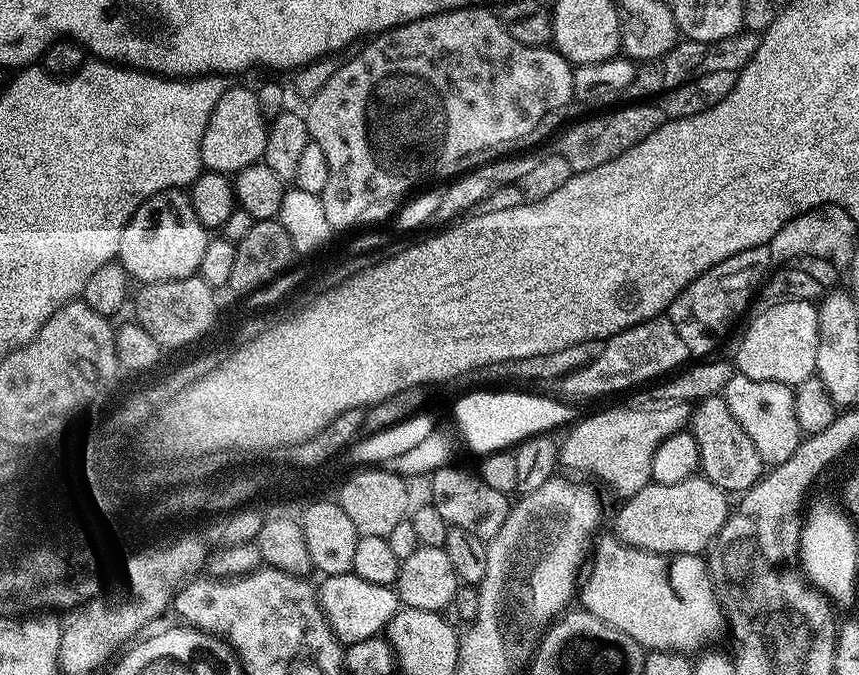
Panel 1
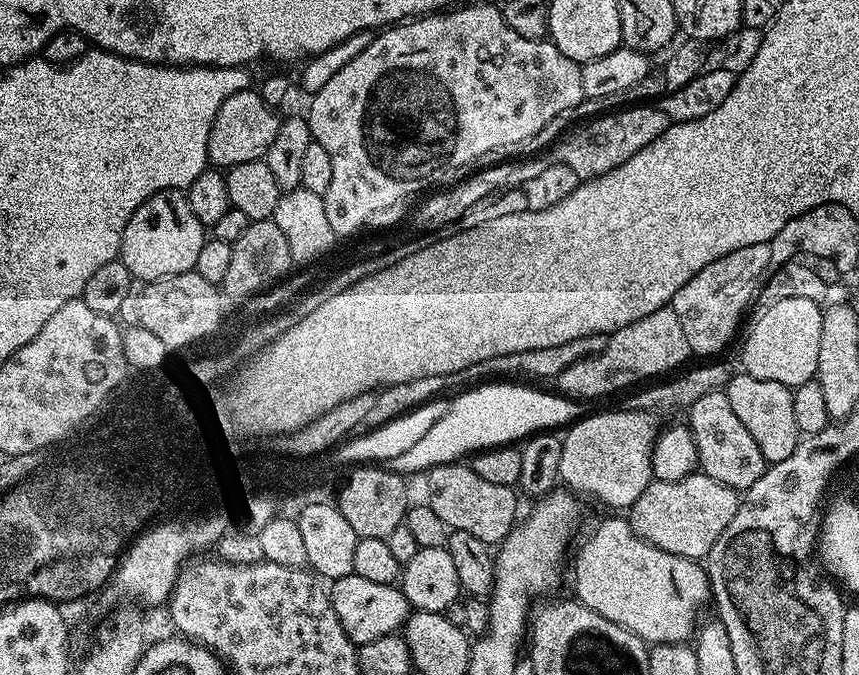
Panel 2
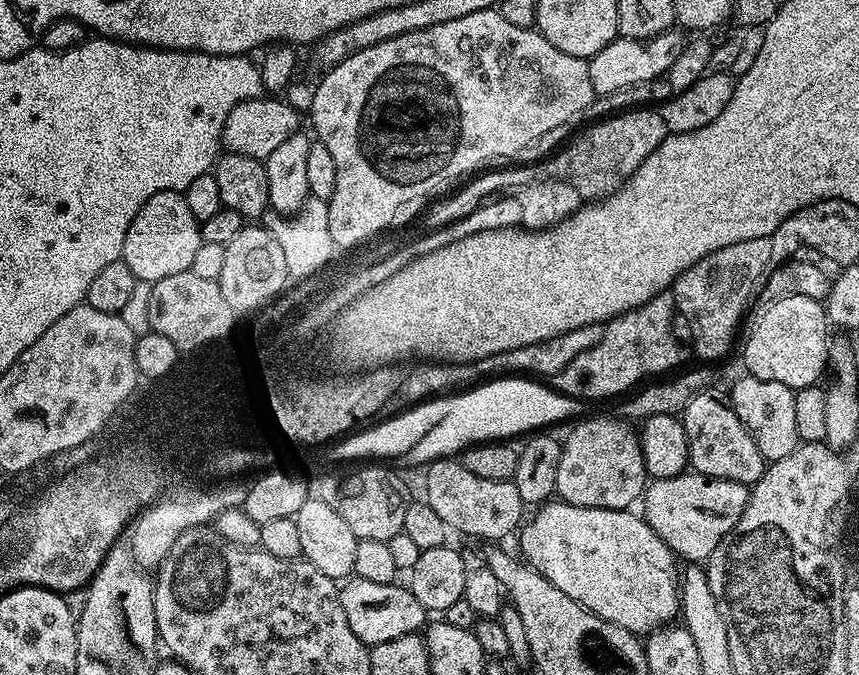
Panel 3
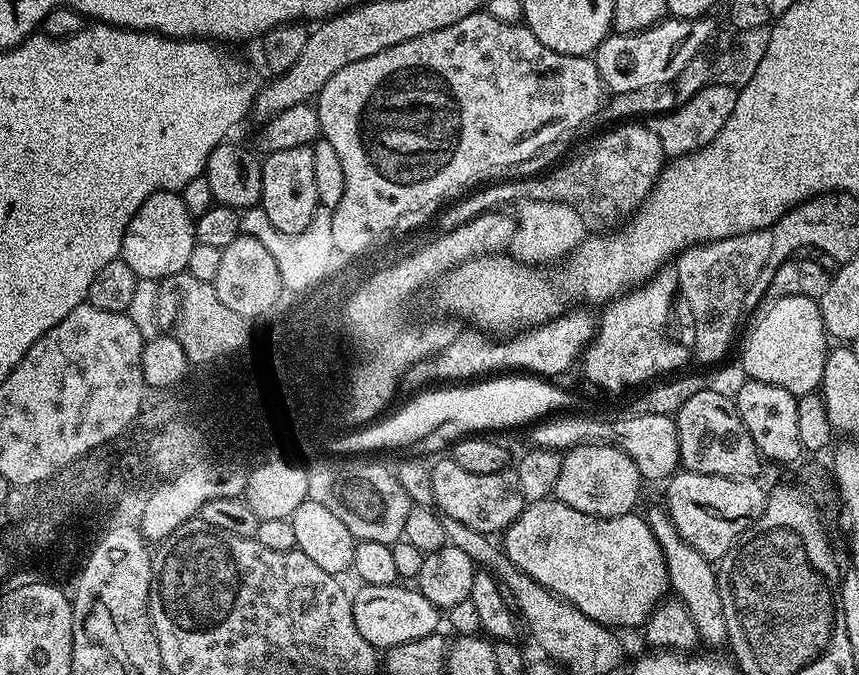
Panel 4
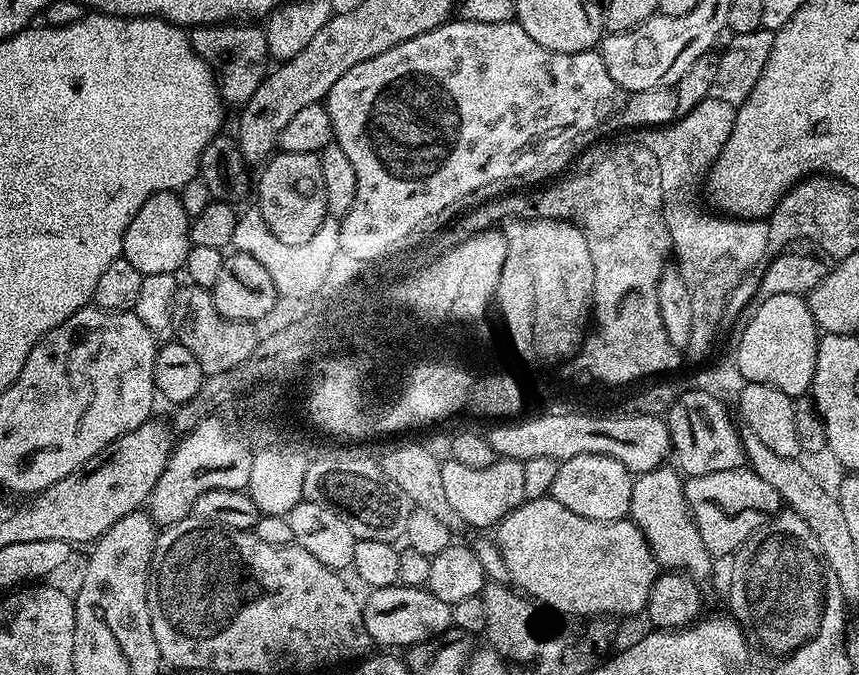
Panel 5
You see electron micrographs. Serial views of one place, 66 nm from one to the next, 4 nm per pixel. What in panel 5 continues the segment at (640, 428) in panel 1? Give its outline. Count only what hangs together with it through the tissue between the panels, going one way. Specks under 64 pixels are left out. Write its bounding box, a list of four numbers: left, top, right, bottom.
[551,452,634,520]

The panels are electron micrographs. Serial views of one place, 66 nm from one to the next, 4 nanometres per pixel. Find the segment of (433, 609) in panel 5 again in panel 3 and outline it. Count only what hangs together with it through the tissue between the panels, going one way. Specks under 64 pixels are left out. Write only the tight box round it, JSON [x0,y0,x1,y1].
[340,578,426,646]

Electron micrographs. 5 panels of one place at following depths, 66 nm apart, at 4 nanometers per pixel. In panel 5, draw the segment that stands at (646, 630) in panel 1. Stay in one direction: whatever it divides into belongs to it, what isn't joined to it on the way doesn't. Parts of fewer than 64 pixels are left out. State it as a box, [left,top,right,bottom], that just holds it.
[494,495,658,618]

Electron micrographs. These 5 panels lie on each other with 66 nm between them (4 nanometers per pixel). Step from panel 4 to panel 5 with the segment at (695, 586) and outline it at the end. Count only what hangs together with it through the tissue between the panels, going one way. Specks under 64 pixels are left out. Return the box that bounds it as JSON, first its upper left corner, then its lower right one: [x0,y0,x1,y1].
[628,466,712,582]

